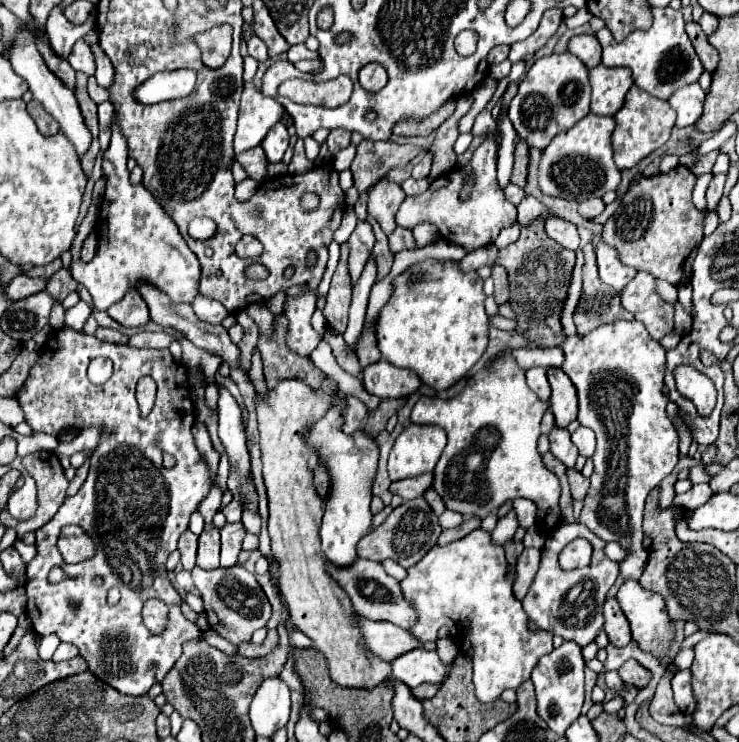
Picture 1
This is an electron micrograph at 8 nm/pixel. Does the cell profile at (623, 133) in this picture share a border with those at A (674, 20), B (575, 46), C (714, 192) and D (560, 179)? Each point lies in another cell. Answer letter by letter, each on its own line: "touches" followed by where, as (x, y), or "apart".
A: touches (650, 93)
B: apart
C: apart
D: touches (612, 146)

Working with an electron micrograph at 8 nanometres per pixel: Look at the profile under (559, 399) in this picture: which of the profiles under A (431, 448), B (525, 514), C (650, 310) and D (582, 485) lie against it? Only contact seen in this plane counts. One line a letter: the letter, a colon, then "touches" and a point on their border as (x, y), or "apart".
A: apart
B: apart
C: apart
D: apart

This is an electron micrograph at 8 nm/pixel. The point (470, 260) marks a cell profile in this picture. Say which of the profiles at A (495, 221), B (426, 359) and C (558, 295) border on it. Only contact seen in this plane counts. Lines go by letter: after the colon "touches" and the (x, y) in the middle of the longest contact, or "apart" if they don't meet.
A: touches (480, 247)
B: touches (465, 270)
C: touches (497, 256)

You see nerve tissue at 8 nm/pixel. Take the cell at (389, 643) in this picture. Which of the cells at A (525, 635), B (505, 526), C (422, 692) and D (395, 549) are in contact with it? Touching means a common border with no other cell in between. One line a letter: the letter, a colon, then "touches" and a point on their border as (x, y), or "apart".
A: touches (414, 636)
B: apart
C: apart
D: apart

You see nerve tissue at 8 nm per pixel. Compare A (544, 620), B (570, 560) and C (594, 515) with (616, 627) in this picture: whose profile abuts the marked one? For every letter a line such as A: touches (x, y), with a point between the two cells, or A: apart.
A: touches (603, 615)
B: apart
C: apart

